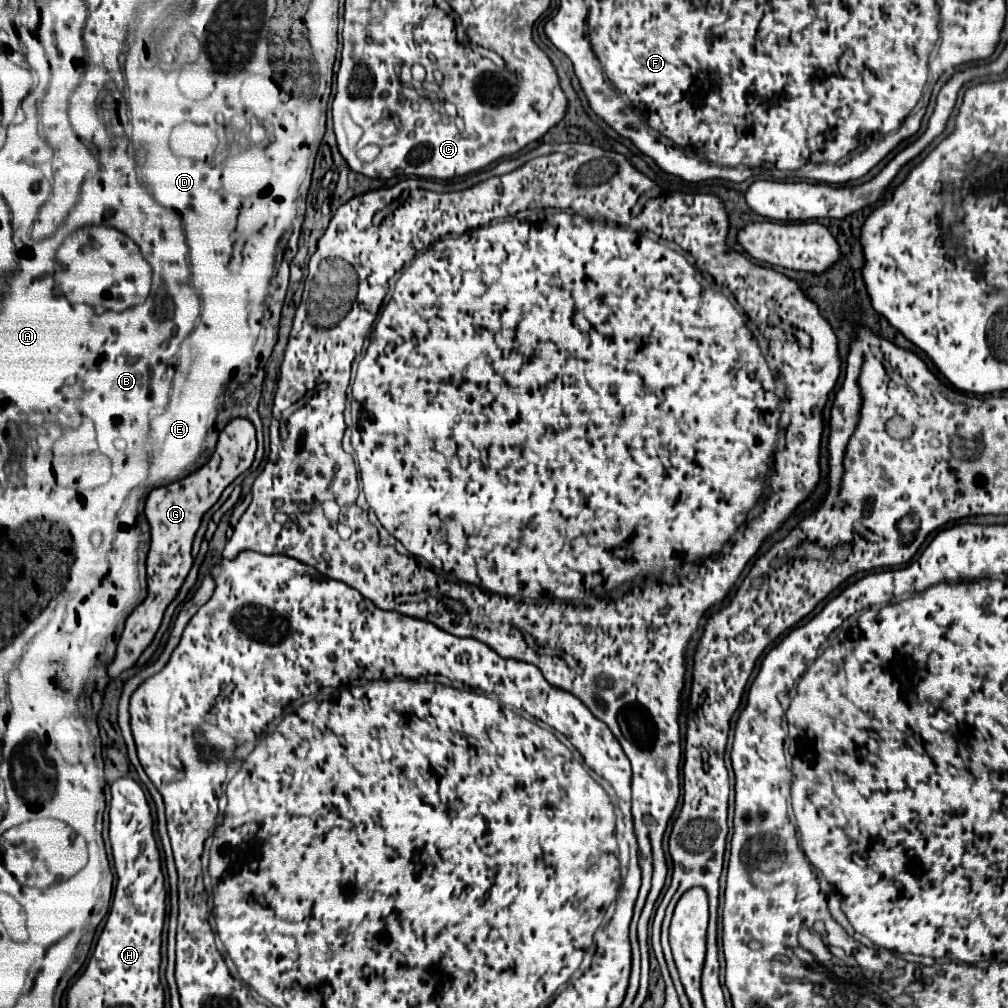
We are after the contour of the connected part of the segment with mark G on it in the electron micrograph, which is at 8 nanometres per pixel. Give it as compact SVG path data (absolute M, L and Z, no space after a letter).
M236 418L222 430L218 446L216 446L212 458L208 460L208 464L204 464L200 470L192 472L190 476L186 476L178 482L172 482L168 486L162 486L162 488L156 488L150 492L150 496L146 500L146 508L144 508L146 518L150 522L150 532L152 532L152 544L150 544L150 552L148 552L148 560L146 560L148 596L126 620L126 628L118 642L116 658L108 668L108 674L112 678L116 678L120 672L132 668L136 664L136 660L140 658L140 654L154 640L168 604L176 598L180 586L184 584L184 580L192 568L194 558L190 552L192 552L192 542L194 542L194 536L202 522L202 516L218 502L224 488L252 466L254 454L256 454L254 426L244 418Z

